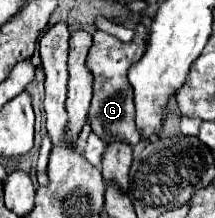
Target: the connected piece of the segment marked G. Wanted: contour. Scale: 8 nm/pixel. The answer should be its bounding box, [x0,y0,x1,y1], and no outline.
[87,26,145,146]

